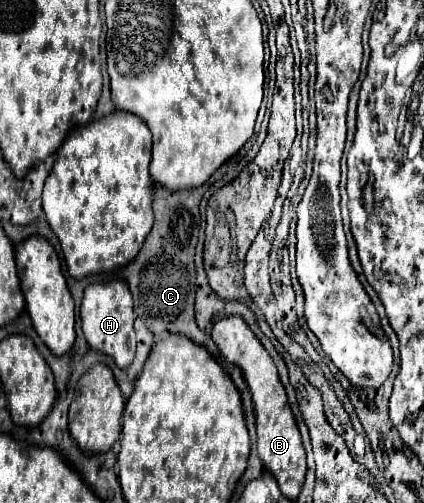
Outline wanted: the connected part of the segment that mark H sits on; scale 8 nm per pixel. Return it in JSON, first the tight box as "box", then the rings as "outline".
{"box":[81,279,135,369],"outline":[[[111,279],[107,283],[91,283],[83,293],[81,321],[83,321],[83,335],[91,349],[111,355],[121,369],[127,369],[131,365],[135,357],[135,331],[133,331],[135,315],[133,315],[133,299],[123,279]]]}

